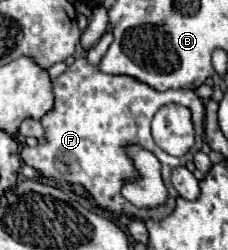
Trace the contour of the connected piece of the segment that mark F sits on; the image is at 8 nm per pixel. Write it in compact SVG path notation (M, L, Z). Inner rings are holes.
M77 58L55 82L53 82L53 96L55 104L53 110L47 112L41 118L43 130L45 130L45 144L39 144L35 148L23 148L21 158L27 166L37 168L45 178L67 182L67 184L79 184L87 190L89 200L111 214L127 214L135 216L139 220L163 220L167 218L175 208L177 190L171 186L171 170L177 166L183 166L187 162L187 156L173 158L167 152L163 152L151 136L149 124L155 116L155 112L163 104L181 104L186 106L192 114L193 128L197 134L195 146L189 154L197 152L203 144L205 106L201 98L193 90L167 90L157 92L129 76L111 76L97 70L97 66L91 66L85 58ZM139 144L145 150L153 152L157 160L161 162L161 176L169 190L169 200L165 206L157 210L141 210L135 208L131 202L127 202L121 196L121 188L127 178L135 174L135 180L139 178L139 172L133 170L133 162L129 160L125 146Z

